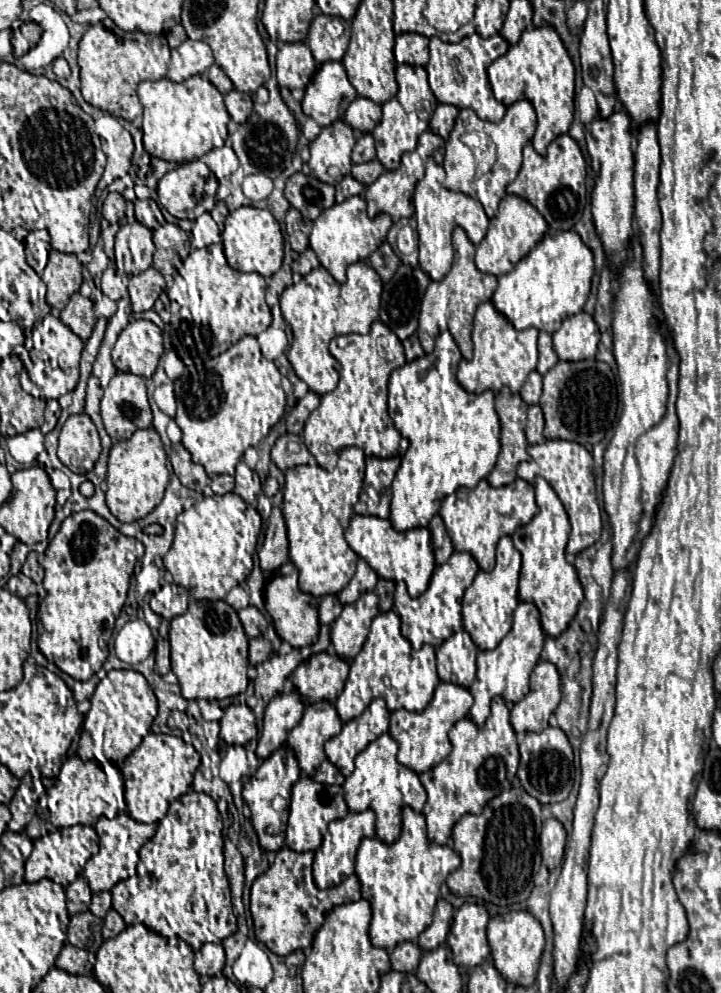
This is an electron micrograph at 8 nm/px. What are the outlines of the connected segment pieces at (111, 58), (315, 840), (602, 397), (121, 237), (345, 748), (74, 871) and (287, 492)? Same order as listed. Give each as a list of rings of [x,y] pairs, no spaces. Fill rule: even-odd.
[[[103,19],[85,31],[78,46],[77,59],[81,67],[83,99],[101,111],[133,121],[143,113],[143,105],[137,97],[137,85],[145,79],[157,81],[167,75],[169,45],[163,35],[141,31],[125,33],[111,19]]]
[[[301,777],[293,785],[291,793],[291,805],[289,805],[289,823],[285,831],[285,845],[297,853],[301,851],[317,851],[323,835],[327,833],[327,825],[333,819],[341,819],[347,815],[347,803],[343,799],[343,789],[337,785],[323,785],[313,781],[311,777]],[[335,793],[337,793],[337,805],[335,805]]]
[[[559,361],[543,377],[543,395],[539,401],[545,415],[545,437],[567,439],[591,447],[599,443],[611,429],[617,411],[615,375],[607,363],[589,361]]]
[[[141,223],[123,225],[115,237],[115,257],[119,257],[119,251],[125,259],[127,275],[147,271],[153,265],[153,251],[155,251],[151,231]]]
[[[379,697],[371,701],[371,705],[353,721],[347,721],[339,735],[331,737],[325,743],[327,759],[345,775],[353,773],[353,761],[357,753],[361,753],[371,741],[383,735],[389,729],[389,709],[385,701]]]
[[[73,825],[72,827],[57,829],[35,841],[33,853],[25,862],[24,881],[37,883],[41,879],[51,879],[51,881],[67,887],[71,881],[75,881],[81,875],[87,859],[98,852],[99,838],[94,827]]]
[[[347,447],[339,451],[339,463],[333,471],[325,471],[319,465],[295,465],[285,473],[283,487],[283,517],[289,533],[289,559],[295,563],[299,571],[299,587],[313,597],[321,597],[327,593],[339,593],[355,575],[357,553],[345,541],[345,529],[349,519],[353,517],[353,505],[359,499],[363,485],[363,469],[365,469],[365,453],[359,447]]]

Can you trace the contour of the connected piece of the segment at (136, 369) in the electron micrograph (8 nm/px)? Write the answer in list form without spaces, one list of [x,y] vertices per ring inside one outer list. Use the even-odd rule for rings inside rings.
[[[131,321],[113,347],[113,363],[119,371],[149,379],[163,355],[163,336],[151,321]]]

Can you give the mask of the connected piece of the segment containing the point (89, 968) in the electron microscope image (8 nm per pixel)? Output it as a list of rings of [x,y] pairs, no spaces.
[[[65,945],[57,957],[55,967],[67,971],[67,973],[75,973],[75,975],[91,975],[93,973],[93,965],[87,959],[87,951],[85,949],[77,949],[73,945]]]

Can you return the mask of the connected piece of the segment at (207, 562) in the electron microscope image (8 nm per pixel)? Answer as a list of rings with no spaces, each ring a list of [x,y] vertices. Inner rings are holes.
[[[225,493],[225,495],[203,497],[191,509],[185,509],[177,517],[173,547],[163,557],[165,569],[173,575],[173,583],[183,585],[193,599],[207,599],[207,601],[225,599],[229,589],[243,583],[253,569],[252,556],[256,551],[259,531],[261,531],[261,515],[257,513],[255,507],[247,505],[239,495]]]

